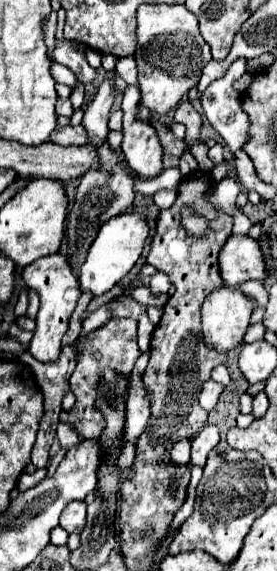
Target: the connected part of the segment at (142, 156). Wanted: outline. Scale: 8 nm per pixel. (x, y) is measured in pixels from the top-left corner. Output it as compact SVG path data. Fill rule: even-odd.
M129 87L124 92L121 109L123 111L123 153L129 167L141 179L153 179L163 171L163 147L149 123L135 118L141 99L138 87Z

